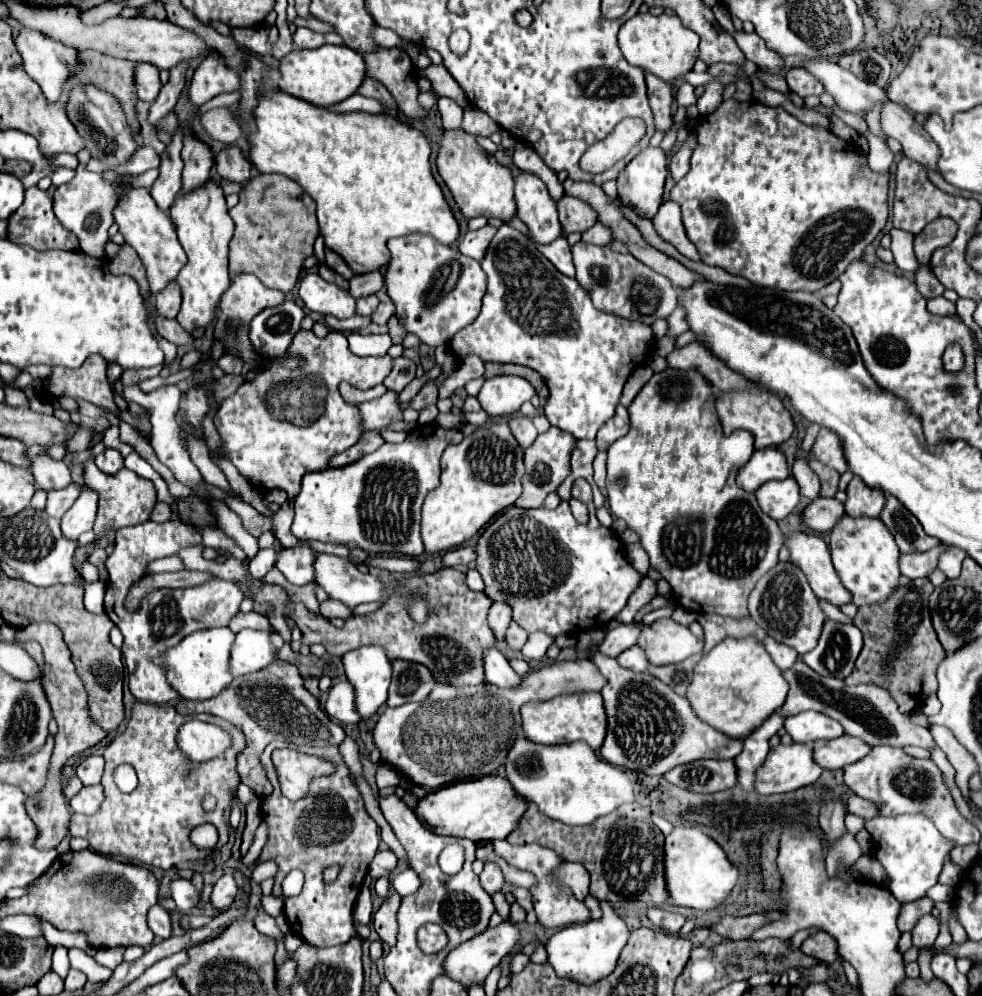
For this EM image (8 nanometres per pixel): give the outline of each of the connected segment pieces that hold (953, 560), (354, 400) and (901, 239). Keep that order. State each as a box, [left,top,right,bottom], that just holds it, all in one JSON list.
[[938,546,966,578],[340,382,386,406],[890,228,918,272]]

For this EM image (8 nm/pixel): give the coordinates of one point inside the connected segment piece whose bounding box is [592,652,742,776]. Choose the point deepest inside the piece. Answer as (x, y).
(651, 729)

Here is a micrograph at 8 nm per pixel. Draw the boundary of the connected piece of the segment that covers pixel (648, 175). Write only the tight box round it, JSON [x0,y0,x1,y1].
[618,148,666,218]

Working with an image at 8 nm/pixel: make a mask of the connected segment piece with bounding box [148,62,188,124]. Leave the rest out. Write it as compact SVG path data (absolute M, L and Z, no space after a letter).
M180 62L178 66L172 66L170 80L162 86L158 98L150 106L150 118L148 120L152 124L156 124L160 118L164 118L176 106L176 100L186 86L186 70L188 70L188 62Z

